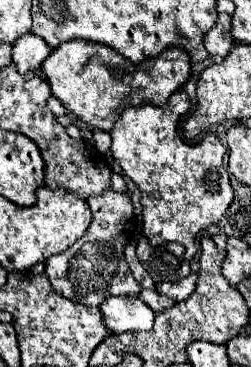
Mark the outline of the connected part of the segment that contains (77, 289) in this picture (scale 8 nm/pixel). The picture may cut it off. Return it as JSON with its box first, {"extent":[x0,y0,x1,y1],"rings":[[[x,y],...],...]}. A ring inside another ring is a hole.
{"extent":[45,188,141,306],"rings":[[[107,188],[97,196],[89,196],[87,202],[93,212],[91,226],[81,236],[81,240],[77,240],[77,244],[67,248],[63,254],[51,256],[45,262],[45,274],[49,276],[57,292],[85,306],[99,306],[109,296],[137,296],[141,292],[141,286],[131,276],[131,270],[123,254],[125,244],[133,236],[135,224],[131,192],[115,192]]]}

